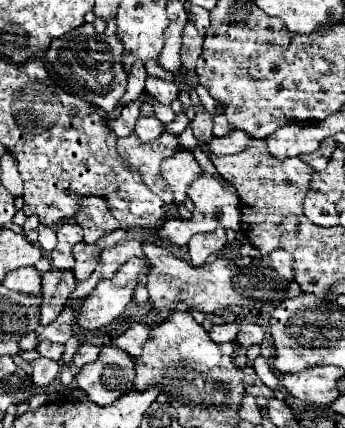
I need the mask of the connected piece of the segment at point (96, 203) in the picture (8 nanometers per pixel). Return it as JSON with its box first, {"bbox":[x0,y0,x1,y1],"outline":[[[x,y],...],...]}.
{"bbox":[73,198,119,244],"outline":[[[83,198],[81,200],[83,212],[77,214],[73,220],[83,228],[85,242],[95,244],[101,236],[119,228],[119,222],[113,218],[105,198]]]}

